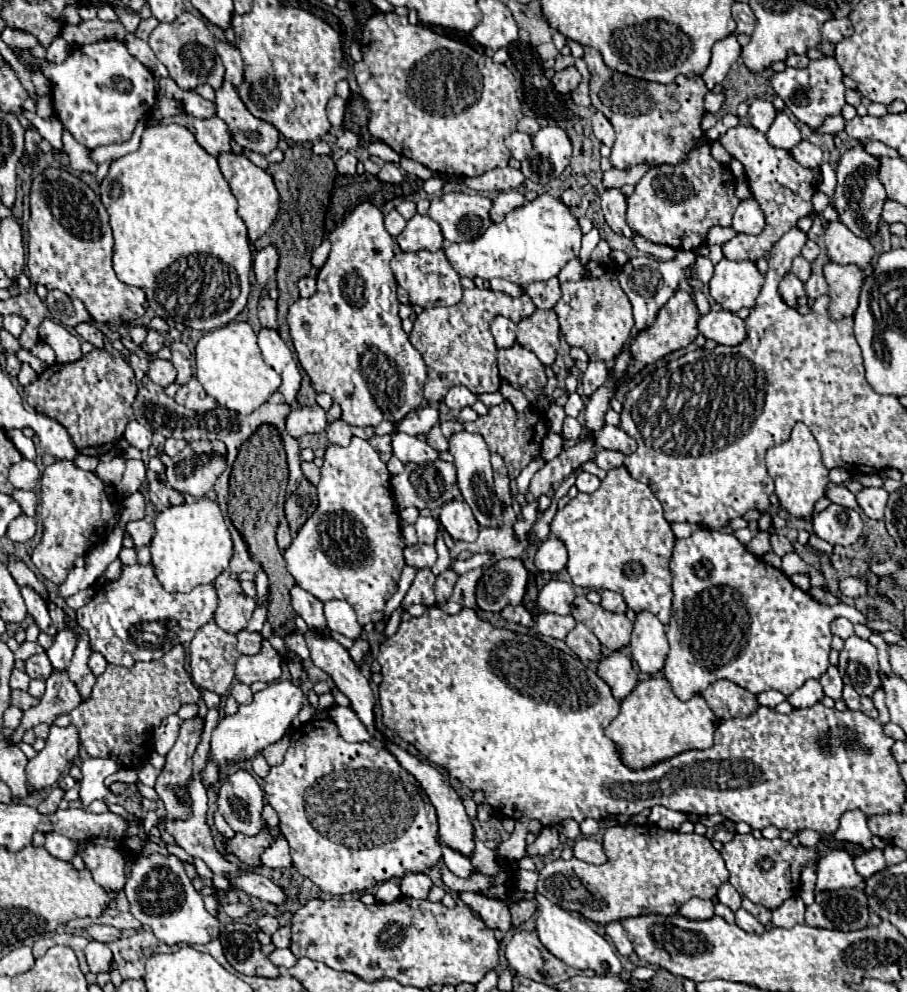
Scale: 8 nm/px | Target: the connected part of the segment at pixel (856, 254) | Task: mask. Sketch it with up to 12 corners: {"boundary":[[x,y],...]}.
{"boundary":[[843,222],[825,230],[827,256],[835,264],[865,270],[875,254],[867,238]]}

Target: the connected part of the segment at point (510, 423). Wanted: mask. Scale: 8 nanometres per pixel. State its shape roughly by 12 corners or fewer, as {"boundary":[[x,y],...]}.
{"boundary":[[509,400],[461,426],[501,454],[509,478],[539,454],[547,422]]}

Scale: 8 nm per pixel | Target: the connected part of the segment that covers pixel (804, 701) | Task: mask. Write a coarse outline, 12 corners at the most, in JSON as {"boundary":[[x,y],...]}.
{"boundary":[[807,680],[787,696],[793,708],[809,708],[823,700],[817,680]]}

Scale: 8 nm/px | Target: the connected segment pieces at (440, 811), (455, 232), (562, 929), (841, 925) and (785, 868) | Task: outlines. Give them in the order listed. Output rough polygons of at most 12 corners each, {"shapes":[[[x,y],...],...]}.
{"shapes":[[[399,746],[391,754],[421,784],[439,816],[439,840],[471,858],[473,824],[437,768]],[[463,192],[431,200],[427,216],[449,242],[489,226],[491,200]],[[535,892],[537,934],[571,968],[623,972],[585,920]],[[861,888],[815,894],[805,922],[855,932],[867,926]],[[735,834],[721,856],[741,896],[775,910],[813,848]]]}

